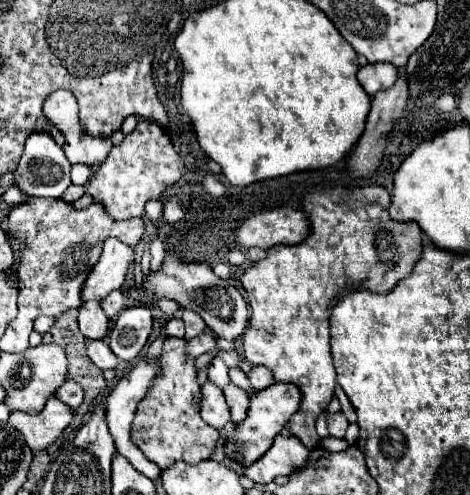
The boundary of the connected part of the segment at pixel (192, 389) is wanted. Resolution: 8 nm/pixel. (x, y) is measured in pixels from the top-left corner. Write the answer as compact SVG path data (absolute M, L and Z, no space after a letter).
M165 339L163 353L159 357L159 379L151 383L151 391L147 391L147 395L139 401L131 427L131 441L149 461L161 469L167 469L175 461L199 463L203 459L209 459L219 439L219 431L209 427L199 415L201 385L197 383L195 357L189 357L185 347L187 339Z

